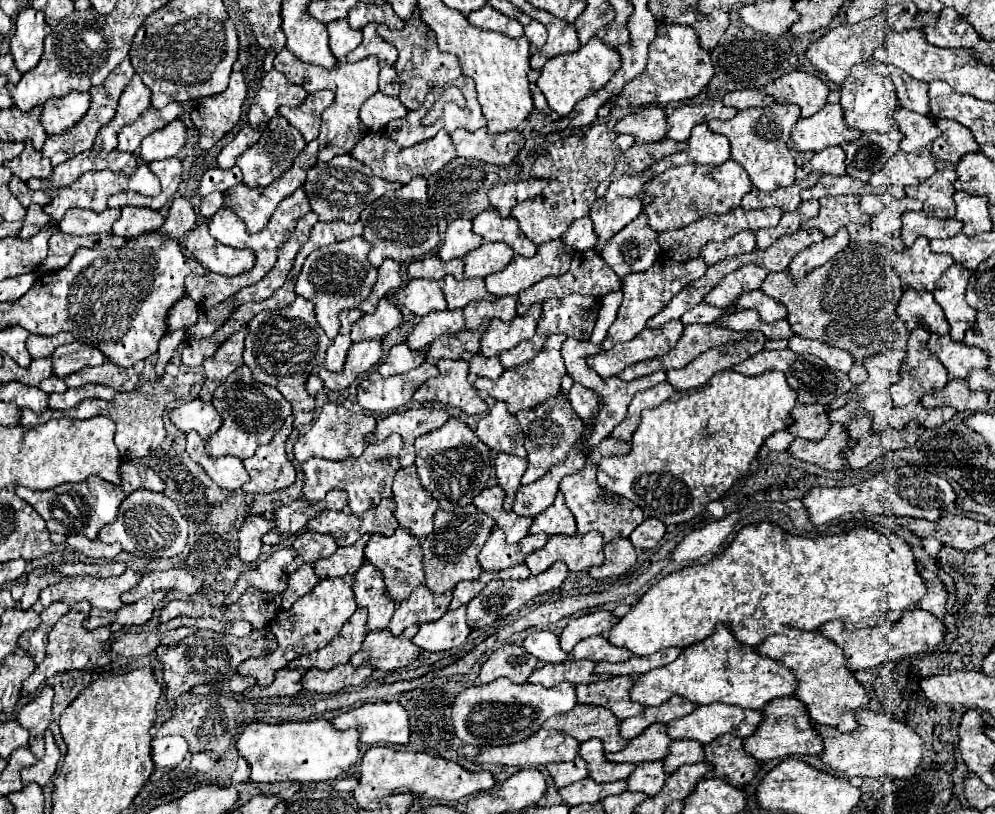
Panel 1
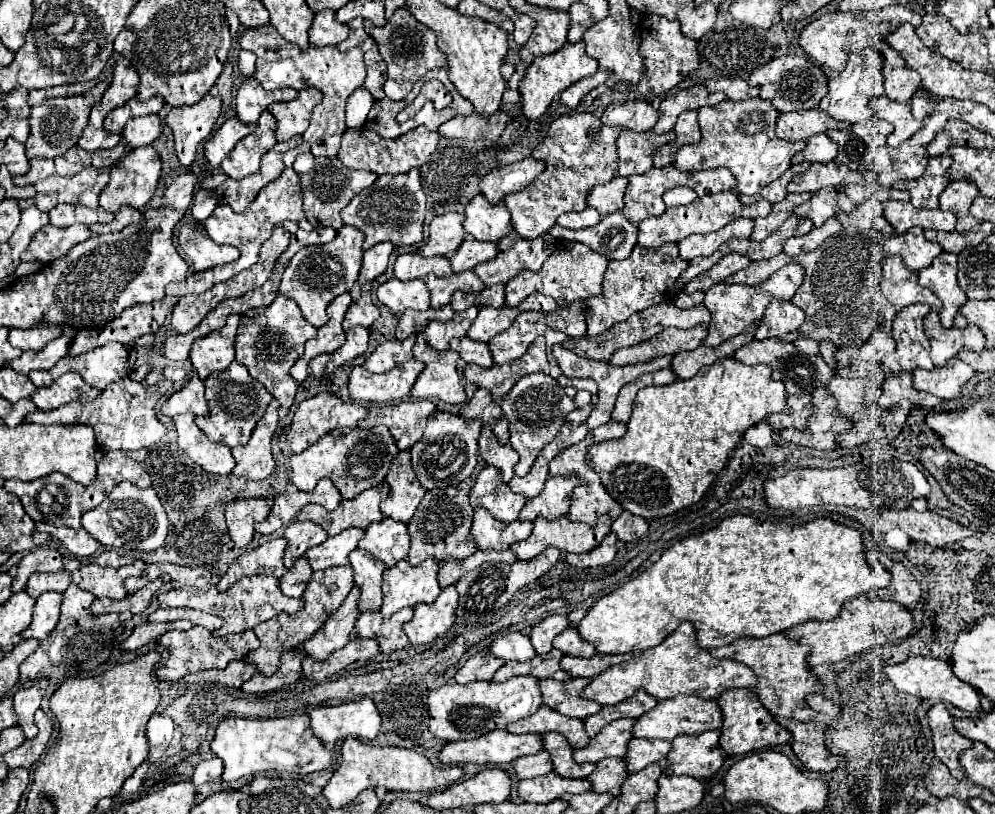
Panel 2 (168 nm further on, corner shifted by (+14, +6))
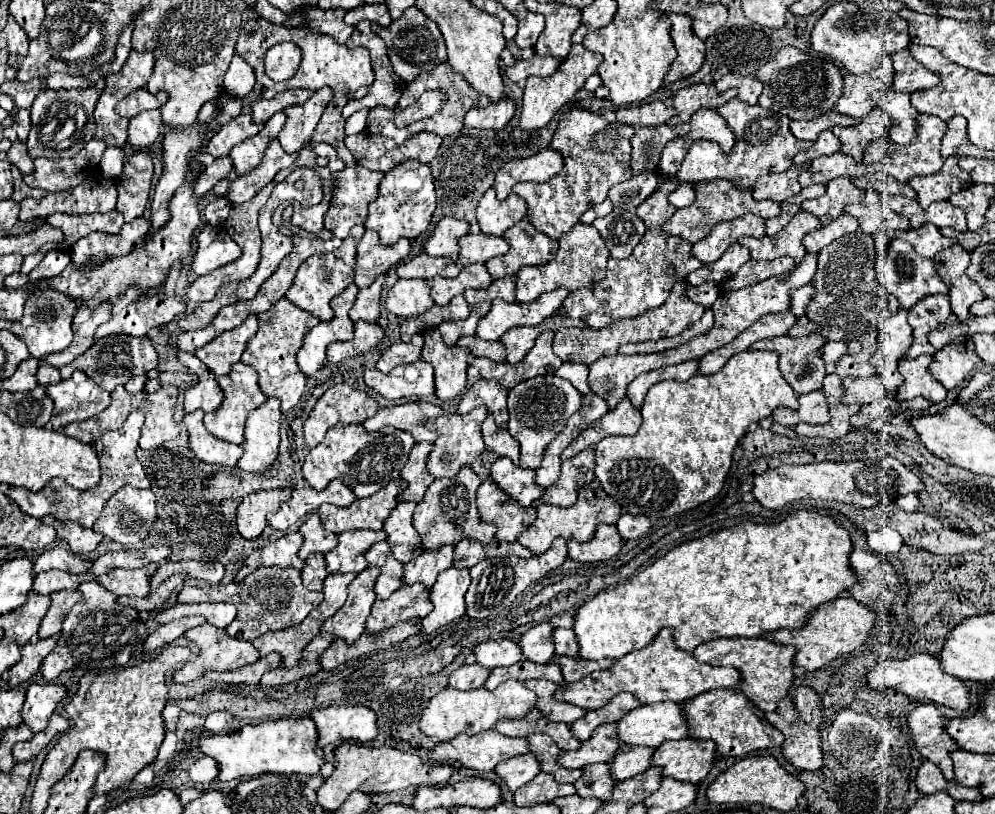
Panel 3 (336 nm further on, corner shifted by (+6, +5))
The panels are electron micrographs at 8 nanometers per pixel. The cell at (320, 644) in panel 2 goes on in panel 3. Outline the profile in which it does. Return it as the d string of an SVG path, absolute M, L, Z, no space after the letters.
M368 567L362 573L356 575L356 579L348 585L348 599L346 603L324 621L322 631L332 633L338 639L344 639L346 643L354 643L364 627L366 617L370 615L370 607L376 601L374 583L378 577L378 567Z

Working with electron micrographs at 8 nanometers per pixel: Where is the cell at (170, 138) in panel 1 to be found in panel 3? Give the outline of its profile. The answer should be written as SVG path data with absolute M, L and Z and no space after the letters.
M158 109L142 111L140 115L130 119L128 143L136 149L150 147L156 141L156 137L160 135L160 125L162 125L162 117L160 117Z

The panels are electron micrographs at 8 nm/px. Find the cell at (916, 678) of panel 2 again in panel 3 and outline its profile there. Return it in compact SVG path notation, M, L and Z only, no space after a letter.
M918 653L908 659L884 659L884 661L876 663L866 673L866 683L872 689L880 689L880 691L882 689L896 689L914 701L944 705L944 707L950 707L962 715L970 713L970 693L968 693L968 687L964 685L964 681L946 675L940 669L940 661L928 653Z

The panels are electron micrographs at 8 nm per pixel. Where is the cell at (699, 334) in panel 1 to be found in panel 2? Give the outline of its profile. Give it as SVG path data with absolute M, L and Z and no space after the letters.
M696 326L688 330L680 328L666 328L658 336L650 338L648 342L622 348L614 352L610 364L614 366L626 366L626 364L636 364L636 362L650 362L656 356L666 356L666 354L678 354L682 350L694 350L702 344L706 338L706 328Z

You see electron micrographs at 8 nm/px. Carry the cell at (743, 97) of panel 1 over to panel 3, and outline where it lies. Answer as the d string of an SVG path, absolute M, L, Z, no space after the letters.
M724 75L718 83L716 89L718 91L726 91L730 87L738 89L738 99L748 103L748 105L756 105L760 93L762 93L762 83L756 77L742 77L742 75Z

